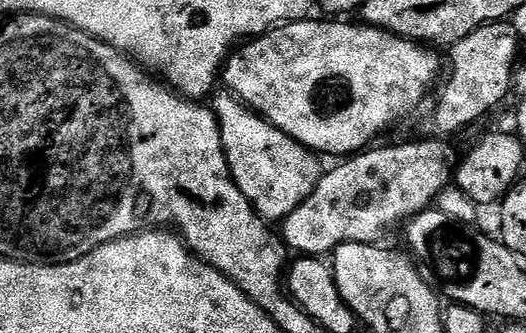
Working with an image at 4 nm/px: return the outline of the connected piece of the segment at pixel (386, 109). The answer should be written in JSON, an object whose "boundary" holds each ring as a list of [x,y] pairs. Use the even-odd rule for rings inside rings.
{"boundary":[[[349,20],[313,21],[284,23],[234,49],[223,63],[223,82],[225,78],[226,87],[246,106],[314,152],[352,156],[364,151],[384,130],[411,117],[442,77],[442,55],[440,58],[428,45],[400,38],[378,26],[352,26]]]}

